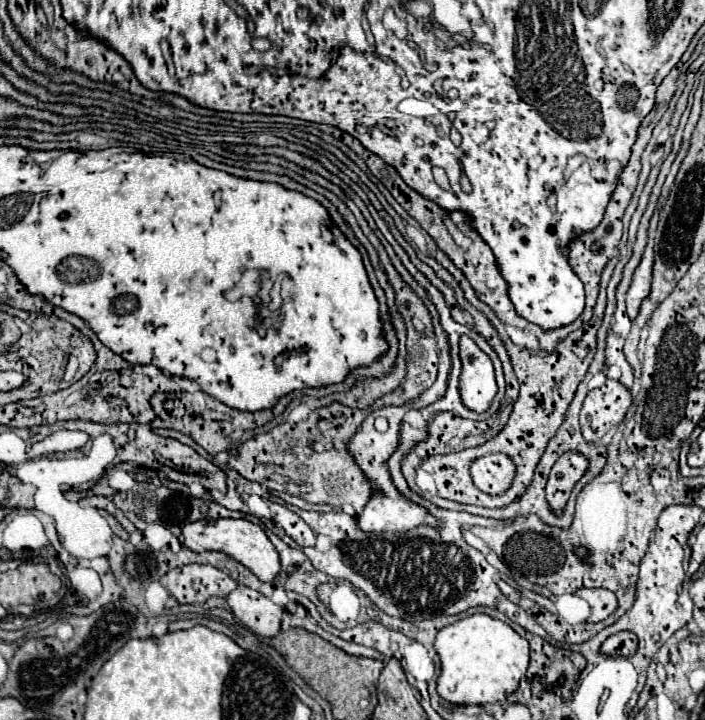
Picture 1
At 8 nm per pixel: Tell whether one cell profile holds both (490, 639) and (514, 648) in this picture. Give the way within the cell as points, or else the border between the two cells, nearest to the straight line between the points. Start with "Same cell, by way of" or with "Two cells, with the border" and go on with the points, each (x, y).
Same cell, by way of (502, 645)

